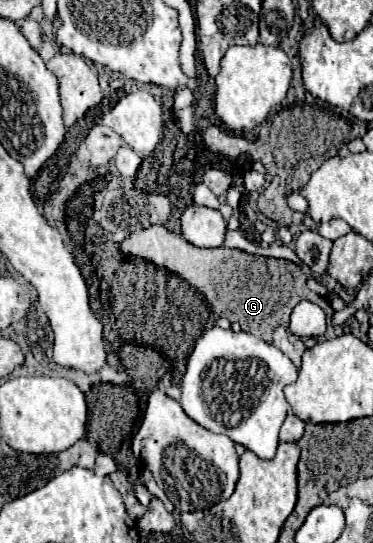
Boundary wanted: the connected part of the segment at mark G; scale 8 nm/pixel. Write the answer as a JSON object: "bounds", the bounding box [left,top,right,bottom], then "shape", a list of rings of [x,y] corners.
{"bounds":[120,226,336,342],"shape":[[[150,226],[142,232],[130,234],[120,244],[120,252],[144,258],[160,268],[166,268],[168,272],[178,274],[190,286],[198,288],[204,294],[216,316],[228,318],[230,323],[238,323],[244,332],[254,334],[264,342],[272,342],[272,332],[276,326],[288,329],[291,312],[302,300],[310,300],[322,306],[322,310],[326,313],[327,330],[320,336],[321,341],[336,338],[331,324],[334,310],[330,302],[306,286],[307,275],[304,270],[290,261],[254,256],[224,246],[196,248],[182,236],[168,232],[164,226]]]}

